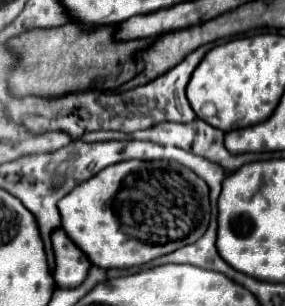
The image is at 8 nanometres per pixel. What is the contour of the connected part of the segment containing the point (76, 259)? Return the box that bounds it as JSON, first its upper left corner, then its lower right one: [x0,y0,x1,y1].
[52,229,92,287]

